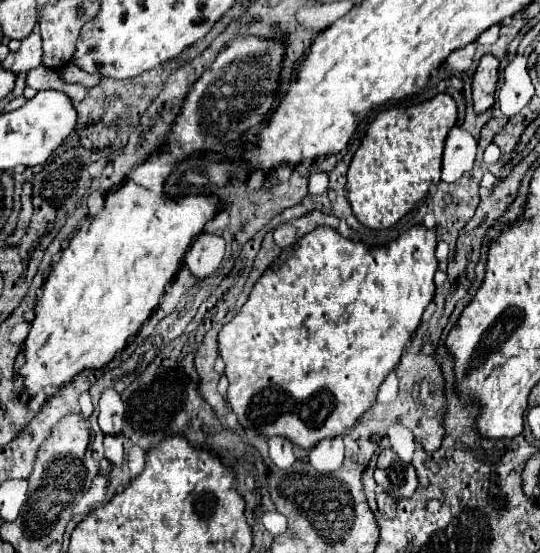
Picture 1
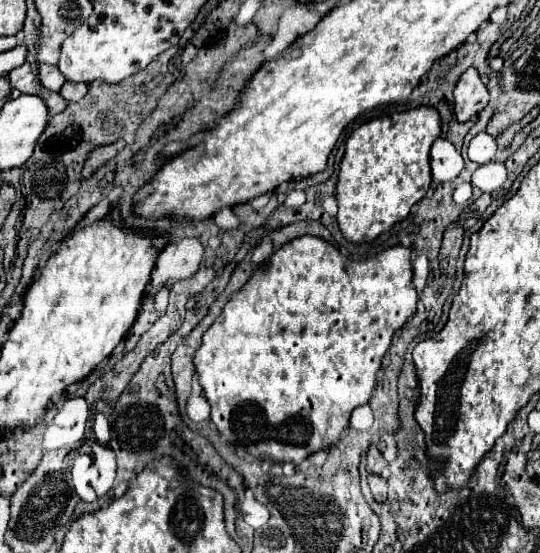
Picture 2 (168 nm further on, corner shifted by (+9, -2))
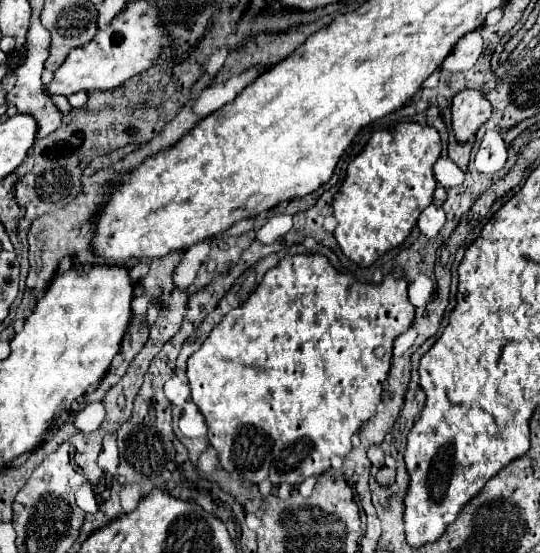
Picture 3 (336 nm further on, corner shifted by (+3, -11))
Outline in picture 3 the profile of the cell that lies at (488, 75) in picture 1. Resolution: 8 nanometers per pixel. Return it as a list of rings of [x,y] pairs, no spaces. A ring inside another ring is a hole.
[[[463,89],[453,97],[451,103],[453,111],[453,131],[459,143],[471,141],[477,129],[491,117],[491,103],[485,99],[483,91],[477,89]]]

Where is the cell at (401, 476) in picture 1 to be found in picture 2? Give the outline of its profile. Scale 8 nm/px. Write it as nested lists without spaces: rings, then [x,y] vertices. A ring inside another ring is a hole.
[[[369,446],[367,450],[367,470],[373,474],[383,474],[383,470],[387,468],[387,462],[383,458],[383,454],[377,450],[377,446]]]

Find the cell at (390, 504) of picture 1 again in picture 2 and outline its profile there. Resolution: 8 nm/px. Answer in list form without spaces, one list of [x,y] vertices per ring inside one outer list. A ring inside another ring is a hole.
[[[369,474],[369,486],[371,486],[371,492],[373,492],[375,500],[383,502],[383,498],[387,496],[387,480],[383,476]]]

